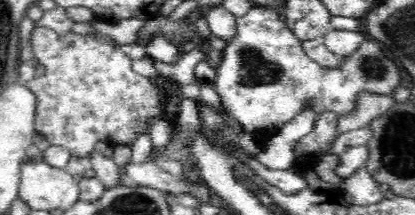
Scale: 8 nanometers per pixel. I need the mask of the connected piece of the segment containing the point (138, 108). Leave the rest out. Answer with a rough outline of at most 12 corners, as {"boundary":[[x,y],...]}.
{"boundary":[[35,26],[35,130],[87,158],[172,126],[108,35]]}

